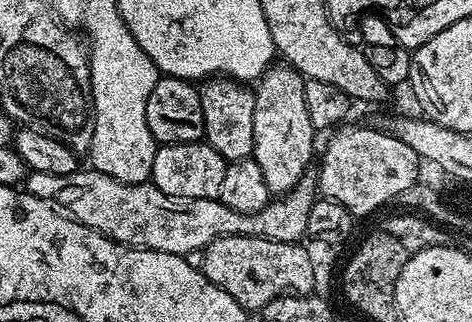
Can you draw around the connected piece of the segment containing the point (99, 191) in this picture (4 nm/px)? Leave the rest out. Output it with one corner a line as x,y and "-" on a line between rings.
77,168
66,176
54,176
46,172
31,171
22,183
29,194
38,196
38,200
46,200
57,210
63,210
69,218
86,224
90,229
121,242
123,246
138,246
141,250
154,252
170,252
181,256
203,251
218,236
231,234
253,234
256,238
269,238
279,242
299,243
307,235
307,220
310,218
311,206
318,199
318,178
315,173
303,174
287,194
273,197
261,210
253,210
250,214
234,212
234,208
226,208
219,198
187,198
186,196
166,196
151,181
138,184
126,184
114,180
114,176
106,176
91,168

